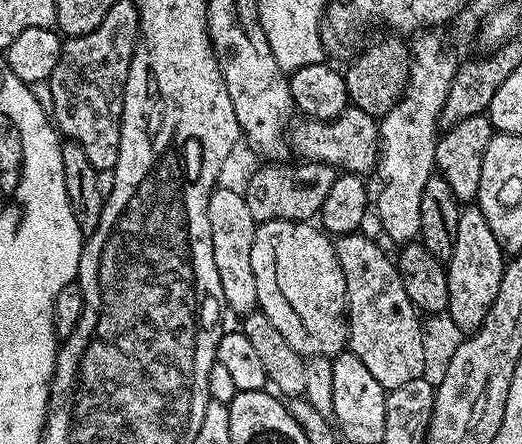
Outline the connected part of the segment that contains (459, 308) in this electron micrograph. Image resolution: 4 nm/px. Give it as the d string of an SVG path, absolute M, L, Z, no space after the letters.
M468 205L459 212L454 234L456 240L452 246L452 258L446 263L448 273L446 313L452 318L454 325L458 325L461 334L471 335L479 331L483 321L486 320L486 315L490 313L490 305L494 304L494 299L498 296L506 255L500 242L494 237L490 225L486 225L486 217L482 217L479 206Z

